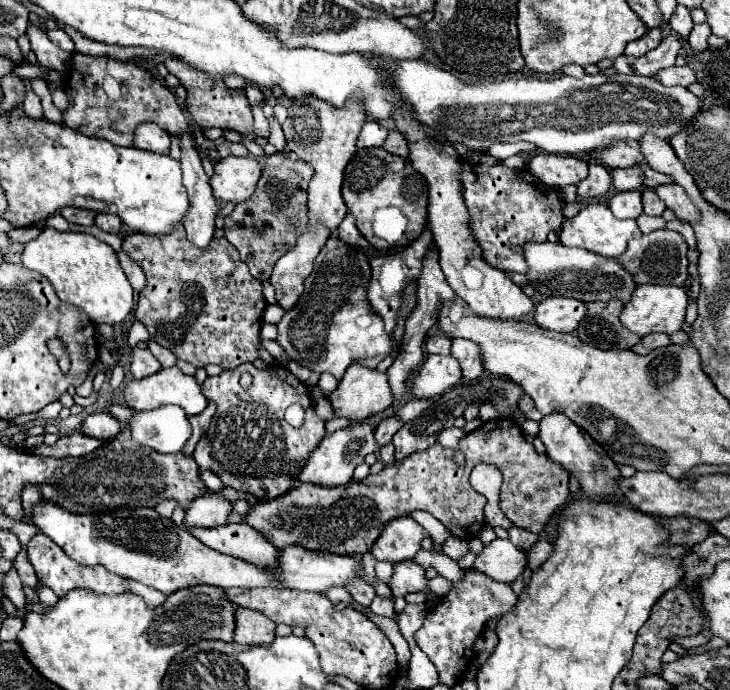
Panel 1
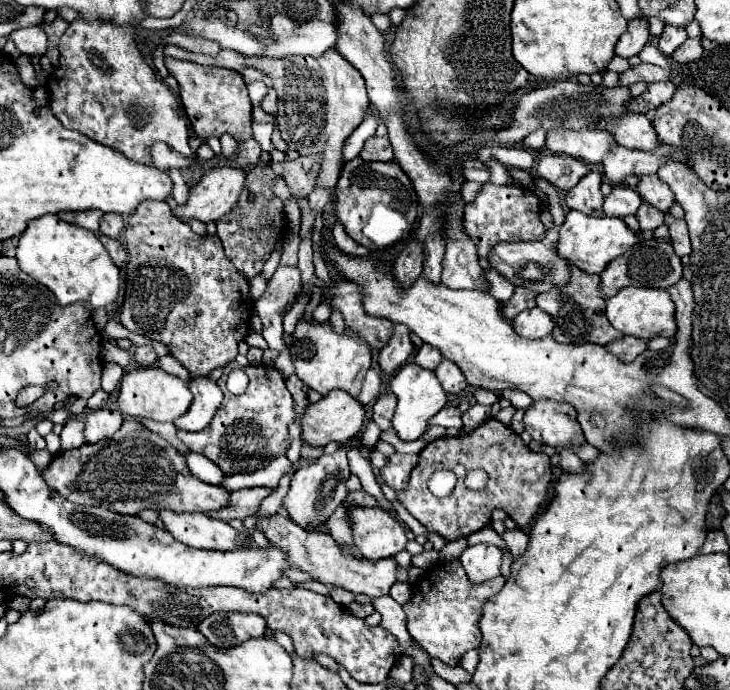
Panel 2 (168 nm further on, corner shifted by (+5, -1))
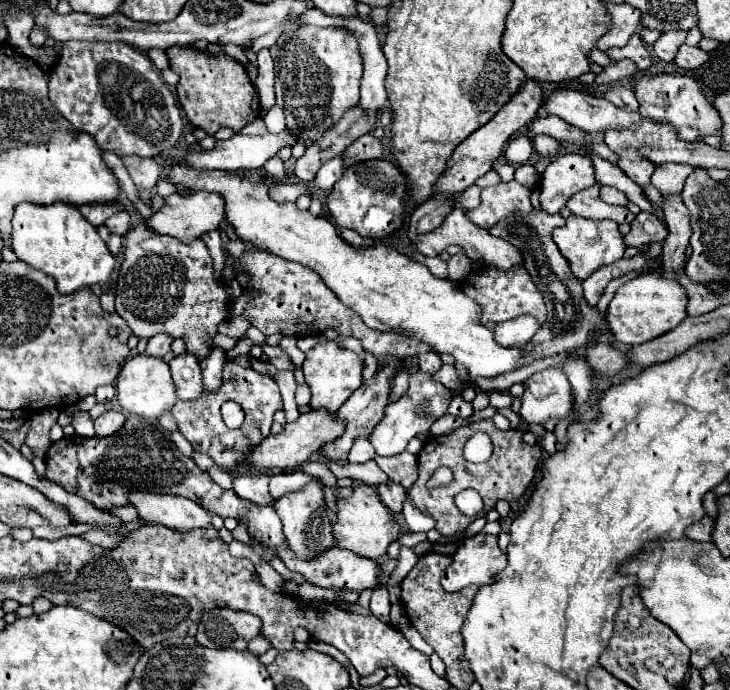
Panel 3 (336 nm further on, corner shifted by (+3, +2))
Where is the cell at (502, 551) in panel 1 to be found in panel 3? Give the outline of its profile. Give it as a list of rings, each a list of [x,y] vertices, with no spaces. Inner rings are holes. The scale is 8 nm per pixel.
[[[477,534],[461,542],[451,556],[451,564],[441,576],[445,592],[457,592],[469,584],[485,586],[507,566],[507,554],[501,552],[497,536]]]

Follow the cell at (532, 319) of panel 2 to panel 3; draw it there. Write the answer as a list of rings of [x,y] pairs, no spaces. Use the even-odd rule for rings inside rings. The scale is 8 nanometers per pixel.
[[[519,316],[509,322],[501,322],[495,326],[495,342],[503,348],[515,348],[533,338],[533,334],[539,330],[539,324],[533,316]]]

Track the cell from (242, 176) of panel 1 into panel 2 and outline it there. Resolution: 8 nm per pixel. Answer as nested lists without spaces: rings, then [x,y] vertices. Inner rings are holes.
[[[215,167],[209,169],[195,189],[189,193],[189,201],[175,209],[179,219],[199,219],[217,221],[229,213],[245,187],[245,171],[241,167]]]

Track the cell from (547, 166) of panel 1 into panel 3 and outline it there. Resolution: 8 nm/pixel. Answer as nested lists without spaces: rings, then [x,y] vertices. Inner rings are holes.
[[[565,154],[555,158],[541,176],[541,208],[557,214],[567,198],[595,184],[595,170],[589,156]]]

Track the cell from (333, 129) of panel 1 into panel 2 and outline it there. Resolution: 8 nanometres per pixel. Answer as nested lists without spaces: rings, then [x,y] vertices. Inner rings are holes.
[[[167,45],[163,49],[163,55],[237,72],[246,67],[253,67],[259,69],[261,73],[267,73],[267,77],[273,81],[273,89],[279,95],[277,127],[281,131],[283,141],[289,147],[293,147],[299,155],[321,155],[317,187],[329,191],[331,201],[335,199],[335,185],[343,167],[343,145],[347,137],[359,127],[369,109],[369,97],[363,77],[337,51],[327,51],[327,55],[321,55],[317,59],[299,55],[293,55],[293,59],[271,59],[271,57],[247,57],[236,51],[223,49],[217,57],[211,57],[201,53],[189,53],[177,45]]]

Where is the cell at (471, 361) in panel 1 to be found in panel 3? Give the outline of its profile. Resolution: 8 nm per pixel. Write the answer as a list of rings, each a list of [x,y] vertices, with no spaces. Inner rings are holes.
[[[443,366],[433,378],[441,382],[445,388],[449,388],[451,392],[459,392],[463,388],[463,382],[457,378],[457,372],[453,366]]]

